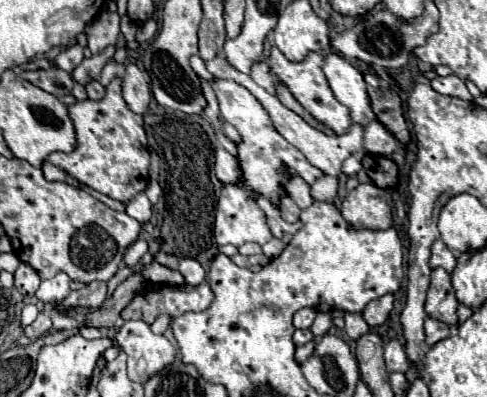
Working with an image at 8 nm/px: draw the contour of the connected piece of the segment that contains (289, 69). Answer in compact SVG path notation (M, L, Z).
M277 46L271 48L271 54L269 54L269 60L267 60L267 66L269 66L269 72L273 76L275 82L279 82L281 86L289 88L289 92L295 96L295 100L315 118L319 120L321 124L325 124L327 128L331 128L333 132L337 134L345 134L349 128L351 128L351 120L349 120L349 110L337 102L337 98L333 96L327 80L325 80L325 74L323 74L323 56L319 56L317 52L309 52L309 56L301 62L291 62L287 60L281 50Z

